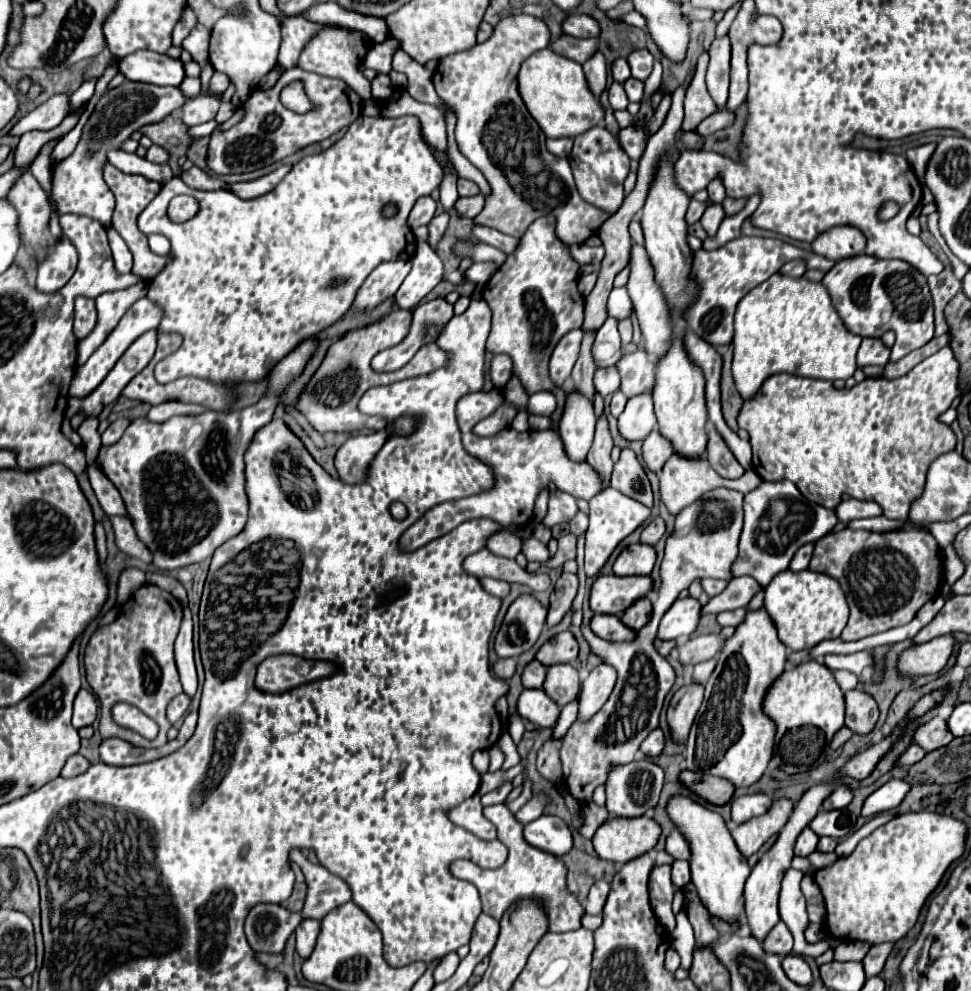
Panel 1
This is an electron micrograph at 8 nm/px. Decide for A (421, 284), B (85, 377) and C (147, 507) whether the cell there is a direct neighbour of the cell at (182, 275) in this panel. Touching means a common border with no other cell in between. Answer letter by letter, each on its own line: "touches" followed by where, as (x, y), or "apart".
A: touches (414, 250)
B: touches (158, 307)
C: touches (292, 350)

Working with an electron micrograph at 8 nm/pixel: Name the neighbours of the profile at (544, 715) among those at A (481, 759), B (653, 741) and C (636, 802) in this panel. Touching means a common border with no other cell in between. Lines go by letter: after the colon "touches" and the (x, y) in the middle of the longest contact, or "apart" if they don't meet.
A: apart
B: apart
C: apart

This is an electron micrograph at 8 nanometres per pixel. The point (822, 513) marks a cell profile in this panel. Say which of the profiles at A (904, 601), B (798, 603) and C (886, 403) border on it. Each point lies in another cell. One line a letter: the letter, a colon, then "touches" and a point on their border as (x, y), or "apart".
A: touches (822, 536)
B: touches (790, 563)
C: touches (800, 492)

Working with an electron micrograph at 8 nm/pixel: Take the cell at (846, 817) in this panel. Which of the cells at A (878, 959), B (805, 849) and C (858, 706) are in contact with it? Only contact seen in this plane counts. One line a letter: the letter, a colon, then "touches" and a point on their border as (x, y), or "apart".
A: apart
B: touches (813, 831)
C: apart

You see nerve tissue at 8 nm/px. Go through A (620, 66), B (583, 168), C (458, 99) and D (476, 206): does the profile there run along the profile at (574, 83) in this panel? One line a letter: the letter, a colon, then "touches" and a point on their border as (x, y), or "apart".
A: apart
B: touches (588, 130)
C: touches (521, 95)
D: apart

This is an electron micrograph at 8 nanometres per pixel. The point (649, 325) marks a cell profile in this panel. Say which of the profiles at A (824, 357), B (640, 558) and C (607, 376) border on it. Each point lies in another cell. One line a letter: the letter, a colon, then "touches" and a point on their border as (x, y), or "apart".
A: apart
B: apart
C: apart

